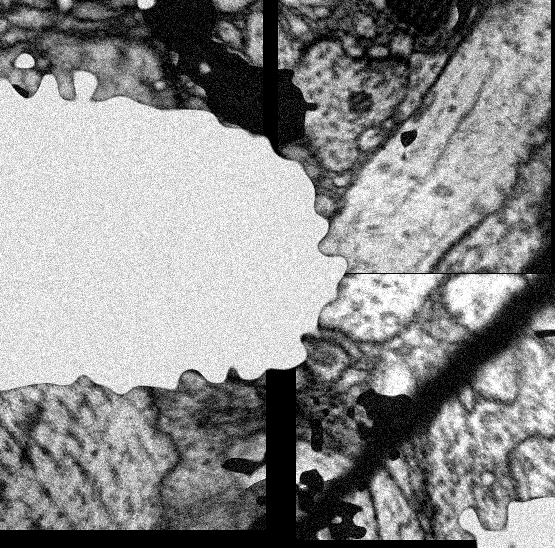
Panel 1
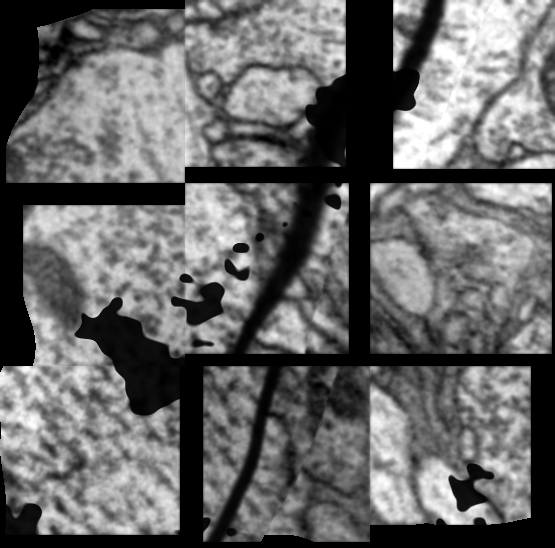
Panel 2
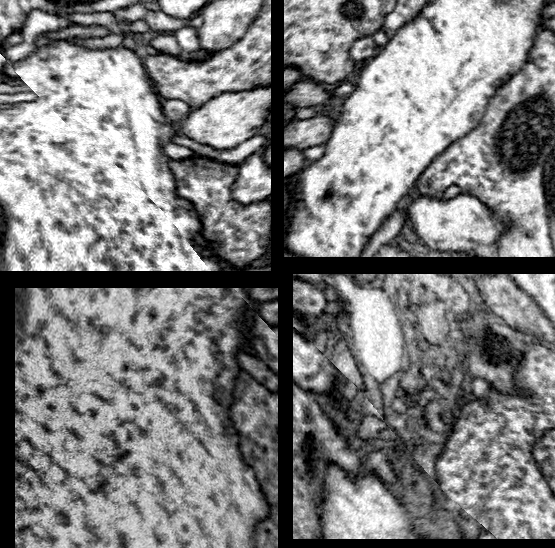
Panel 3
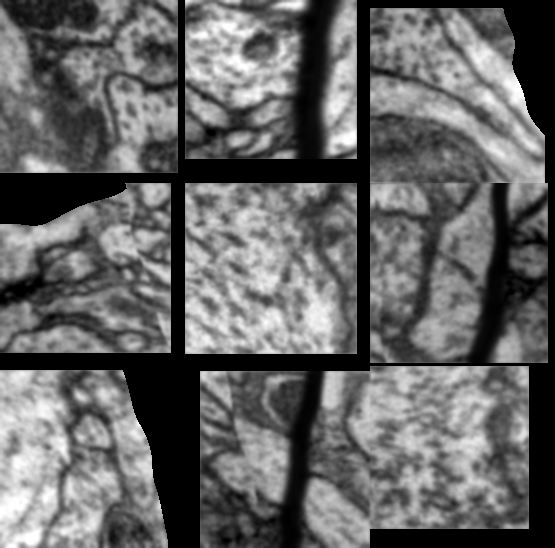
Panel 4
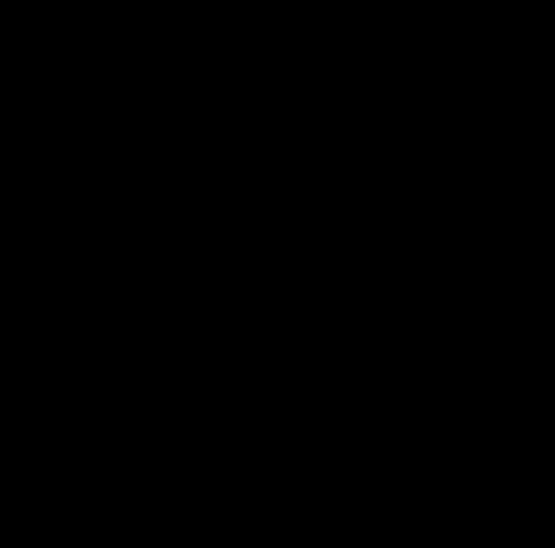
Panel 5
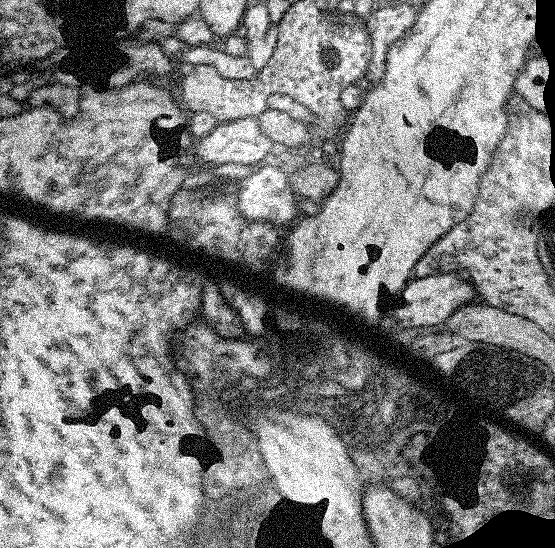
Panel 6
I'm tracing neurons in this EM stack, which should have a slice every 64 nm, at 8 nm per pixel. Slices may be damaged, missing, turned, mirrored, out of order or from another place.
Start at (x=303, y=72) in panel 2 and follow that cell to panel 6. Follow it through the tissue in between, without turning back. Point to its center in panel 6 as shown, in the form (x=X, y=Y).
(x=236, y=141)

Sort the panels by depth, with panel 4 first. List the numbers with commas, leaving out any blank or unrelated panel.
4, 6, 1, 3, 2

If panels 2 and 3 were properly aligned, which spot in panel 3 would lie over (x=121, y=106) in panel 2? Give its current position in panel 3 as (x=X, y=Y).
(x=62, y=86)

